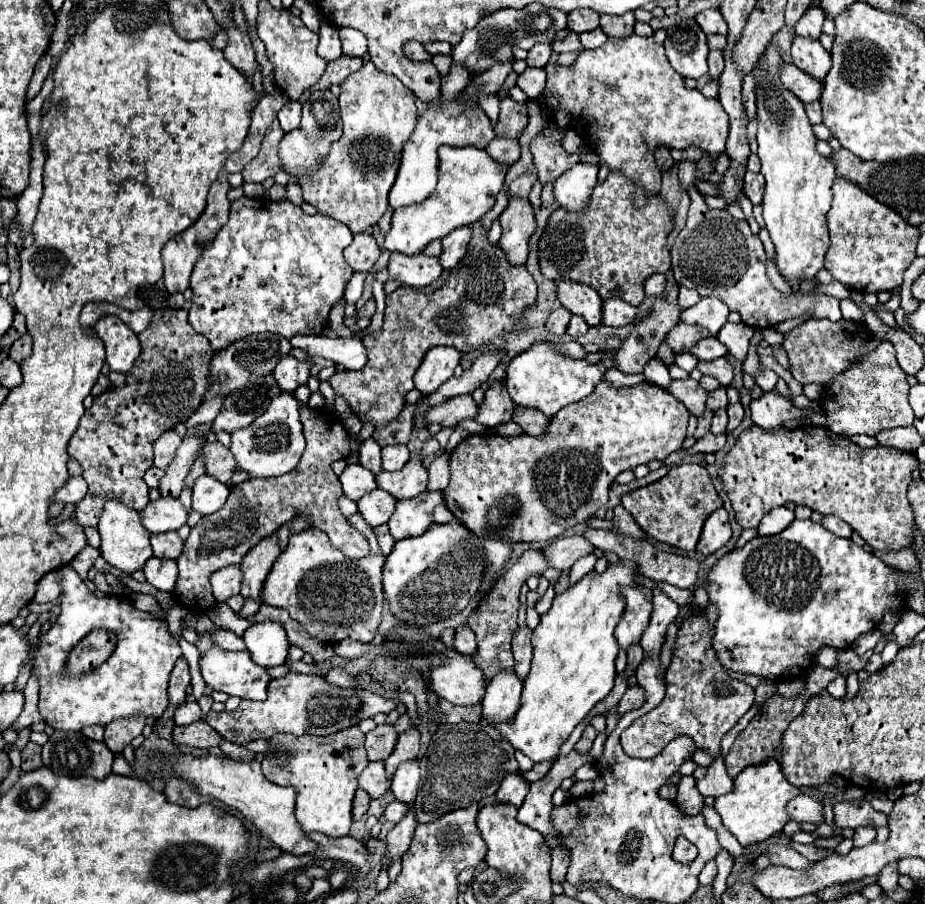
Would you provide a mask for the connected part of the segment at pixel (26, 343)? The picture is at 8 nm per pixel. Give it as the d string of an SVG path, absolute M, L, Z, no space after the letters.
M28 334L20 336L12 346L10 346L10 358L14 362L22 362L24 358L28 358L32 352L32 338Z

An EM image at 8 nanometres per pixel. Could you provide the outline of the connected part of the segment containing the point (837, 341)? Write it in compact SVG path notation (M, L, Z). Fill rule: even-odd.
M810 318L784 334L784 350L790 360L790 372L800 384L824 384L830 380L834 374L844 372L850 366L850 360L854 354L862 348L862 344L870 340L868 330L862 324L840 320L840 322L830 322L830 320L816 320Z

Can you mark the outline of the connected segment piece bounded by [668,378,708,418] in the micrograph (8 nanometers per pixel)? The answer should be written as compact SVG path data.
M688 378L688 380L672 380L672 384L668 386L668 392L674 394L676 398L680 398L680 402L684 402L684 406L696 418L700 418L704 414L708 390L704 390L700 386L700 382L692 380L692 378Z

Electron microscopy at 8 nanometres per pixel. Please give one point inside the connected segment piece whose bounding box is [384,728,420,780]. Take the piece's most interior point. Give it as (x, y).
(406, 748)

